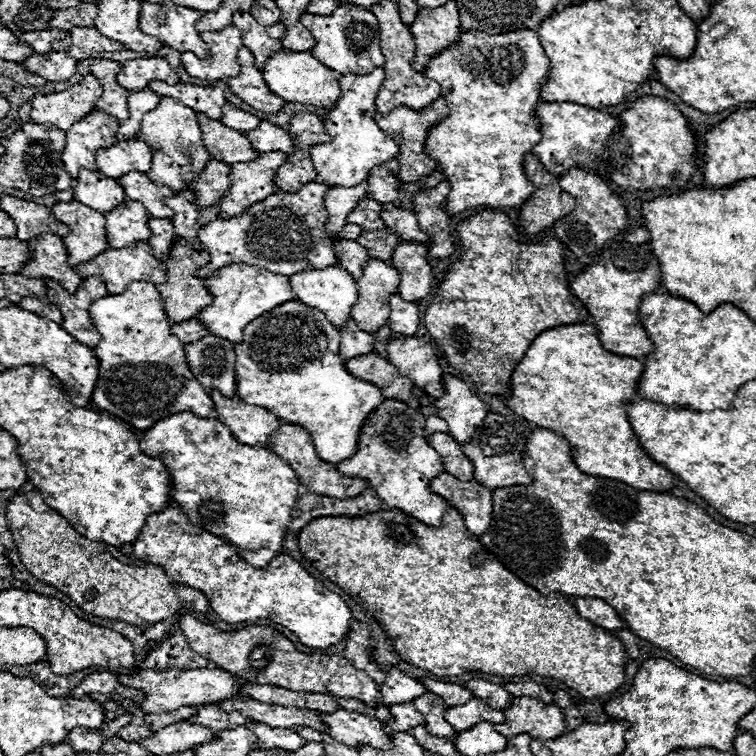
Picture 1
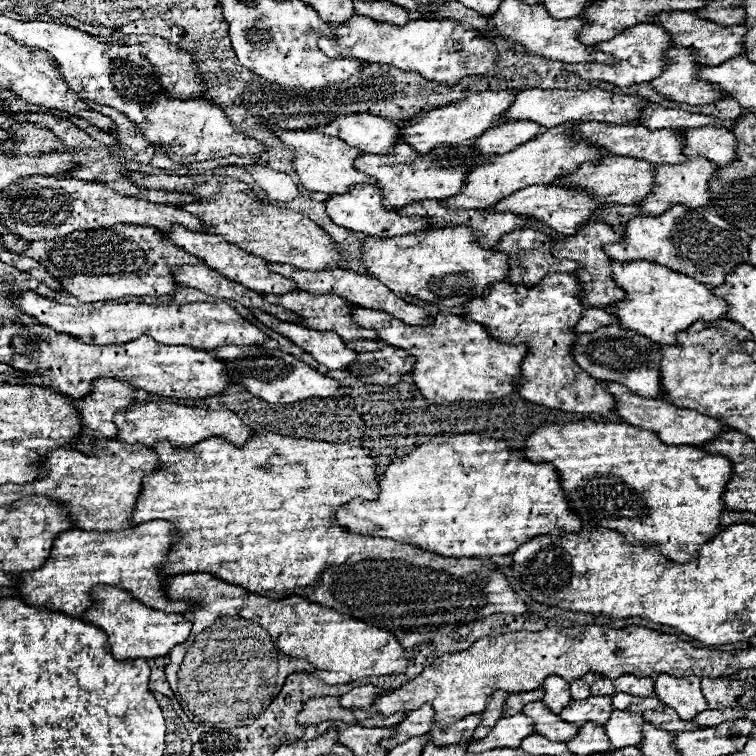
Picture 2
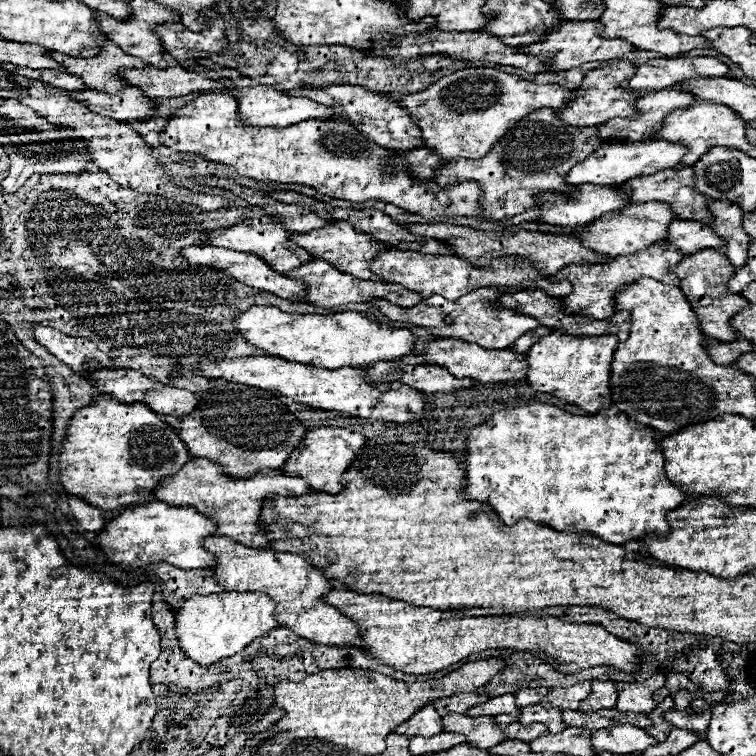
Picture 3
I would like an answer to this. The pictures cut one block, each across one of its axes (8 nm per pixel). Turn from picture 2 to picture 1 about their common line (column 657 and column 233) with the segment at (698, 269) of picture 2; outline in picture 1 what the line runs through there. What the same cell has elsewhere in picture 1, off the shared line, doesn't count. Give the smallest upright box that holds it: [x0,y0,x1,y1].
[196,182,338,278]

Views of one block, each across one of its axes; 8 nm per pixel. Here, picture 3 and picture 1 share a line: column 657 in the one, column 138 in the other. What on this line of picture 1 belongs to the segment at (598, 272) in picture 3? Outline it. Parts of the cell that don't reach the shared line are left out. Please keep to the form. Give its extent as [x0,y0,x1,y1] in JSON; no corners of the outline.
[74,242,166,294]

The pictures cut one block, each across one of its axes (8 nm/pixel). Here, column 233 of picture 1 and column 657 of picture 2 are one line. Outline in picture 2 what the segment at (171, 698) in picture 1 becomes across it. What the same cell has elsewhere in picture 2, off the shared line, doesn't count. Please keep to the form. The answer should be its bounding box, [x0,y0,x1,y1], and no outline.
[654,674,708,720]

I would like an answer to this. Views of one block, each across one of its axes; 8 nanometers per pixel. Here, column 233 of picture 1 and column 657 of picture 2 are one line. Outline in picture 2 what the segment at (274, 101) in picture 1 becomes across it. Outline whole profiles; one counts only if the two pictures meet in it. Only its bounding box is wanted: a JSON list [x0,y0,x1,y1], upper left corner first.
[652,48,728,106]

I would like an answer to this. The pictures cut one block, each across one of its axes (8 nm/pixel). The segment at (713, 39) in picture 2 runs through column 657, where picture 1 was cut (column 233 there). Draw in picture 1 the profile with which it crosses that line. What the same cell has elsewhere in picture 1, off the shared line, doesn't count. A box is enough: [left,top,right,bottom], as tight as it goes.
[232,10,286,70]

